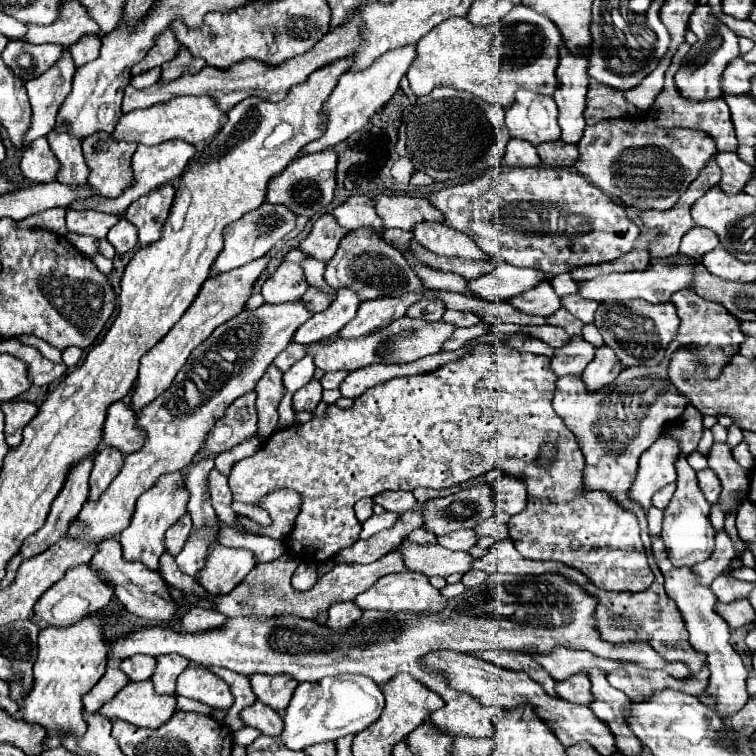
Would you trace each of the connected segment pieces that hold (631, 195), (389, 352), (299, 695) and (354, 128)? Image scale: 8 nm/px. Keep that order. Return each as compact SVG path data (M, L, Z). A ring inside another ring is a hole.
M652 114L628 116L628 118L614 118L614 120L602 120L602 122L594 124L594 126L586 126L584 136L582 136L582 140L578 142L578 146L580 146L580 158L578 158L578 162L576 162L574 168L576 168L590 184L602 188L602 192L606 192L610 198L614 198L614 200L618 200L618 202L622 202L622 204L634 204L634 206L648 208L648 210L668 210L668 208L672 208L672 206L678 202L678 198L682 196L682 192L688 188L688 184L698 176L698 172L700 172L700 170L706 166L706 162L712 158L712 154L716 154L716 144L714 144L714 140L710 140L710 136L704 136L704 132L694 132L694 130L690 130L690 128L658 128L658 124L656 124L656 120L654 120ZM666 138L670 140L670 144L662 144Z
M398 318L390 326L362 338L338 338L336 342L328 346L320 344L308 344L308 354L314 356L314 364L322 368L324 372L354 372L370 364L408 364L414 360L420 360L430 354L438 354L444 348L444 342L452 338L452 332L456 330L454 324L448 322L426 322L420 318Z
M344 674L344 676L334 676L334 678L324 678L318 682L302 682L298 684L290 706L284 712L284 730L278 736L282 744L290 750L304 750L310 744L318 742L328 742L328 740L338 740L346 734L326 734L326 720L334 720L334 728L338 732L348 732L348 734L358 734L370 724L378 720L384 708L384 694L382 690L374 684L374 680L366 676L356 676L356 674Z
M408 44L408 46L394 48L392 52L382 54L378 60L374 60L372 66L368 66L364 70L344 72L338 78L338 84L336 84L334 92L326 100L326 114L328 114L326 132L318 140L306 144L298 156L312 154L312 152L322 152L322 150L346 140L350 134L358 132L362 126L366 126L366 122L372 118L372 114L378 112L394 96L394 92L400 86L400 80L406 76L410 64L416 60L416 54L418 54L416 44Z

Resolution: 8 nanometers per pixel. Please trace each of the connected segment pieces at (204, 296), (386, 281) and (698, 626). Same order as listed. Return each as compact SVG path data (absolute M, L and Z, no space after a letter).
M260 258L254 260L250 264L244 264L240 268L234 268L222 276L214 276L208 278L202 284L202 290L198 294L198 298L192 302L192 306L184 312L184 316L172 326L172 330L168 332L168 336L154 346L142 360L140 360L140 374L138 374L138 384L132 396L132 410L138 414L142 412L144 404L148 404L150 400L156 400L158 394L166 392L166 388L170 388L174 376L178 374L178 370L186 364L190 352L202 344L220 324L224 324L226 320L230 320L232 316L236 316L238 312L242 312L246 300L252 294L252 284L256 282L256 278L260 276L260 272L264 270L268 258Z
M370 228L350 230L338 246L334 258L326 264L324 274L328 286L334 290L338 288L352 288L360 294L362 300L374 300L380 296L402 296L406 292L424 292L416 274L408 268L408 262L394 252L378 232L370 232Z
M660 536L652 538L652 554L654 554L654 560L656 560L660 572L664 574L666 594L676 602L676 606L684 618L686 630L690 634L690 644L694 646L696 652L702 652L706 656L706 666L710 670L708 692L712 696L716 696L716 700L718 700L716 710L724 712L724 714L734 714L748 700L746 678L750 672L746 670L740 654L728 642L728 638L730 638L728 624L722 620L722 616L718 616L718 612L714 612L714 604L718 602L718 598L714 596L714 592L710 588L706 588L706 586L698 584L698 580L694 580L692 568L674 568L670 564L670 558L666 556Z

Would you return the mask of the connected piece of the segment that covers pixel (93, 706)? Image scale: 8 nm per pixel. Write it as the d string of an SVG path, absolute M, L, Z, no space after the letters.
M108 668L102 680L84 696L84 710L94 714L98 712L106 702L110 702L126 684L130 684L130 678L120 668Z

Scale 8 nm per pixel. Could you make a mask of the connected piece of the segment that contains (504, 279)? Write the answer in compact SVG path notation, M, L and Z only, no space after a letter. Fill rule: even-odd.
M498 262L498 266L490 274L470 280L468 286L478 298L500 302L522 292L528 292L542 280L552 280L552 276L536 268L514 268L512 264Z

